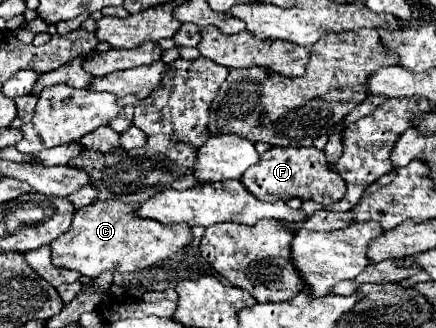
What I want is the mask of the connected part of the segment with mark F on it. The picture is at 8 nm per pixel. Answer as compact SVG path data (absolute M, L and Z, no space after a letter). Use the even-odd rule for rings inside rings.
M313 146L309 148L269 148L261 158L259 164L247 168L247 172L241 176L241 184L259 200L273 202L273 200L287 200L287 198L301 198L301 200L315 200L321 202L323 192L329 202L321 202L325 206L335 204L341 178L337 172L329 170L329 164L323 156L323 150L317 150Z

